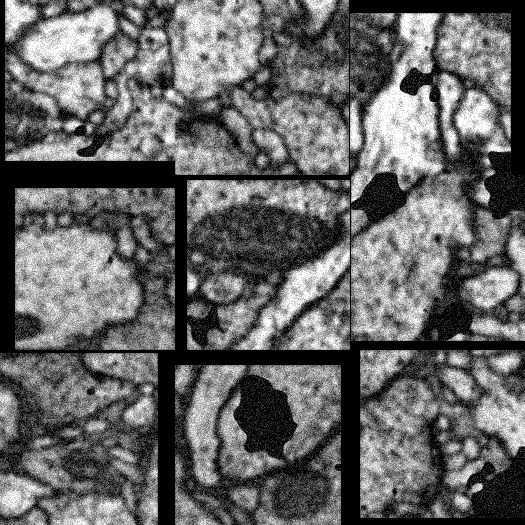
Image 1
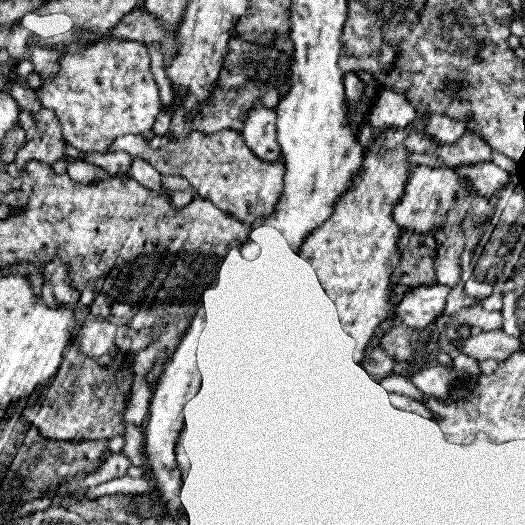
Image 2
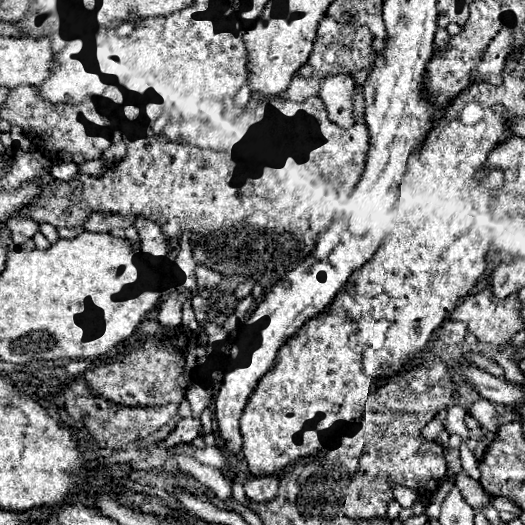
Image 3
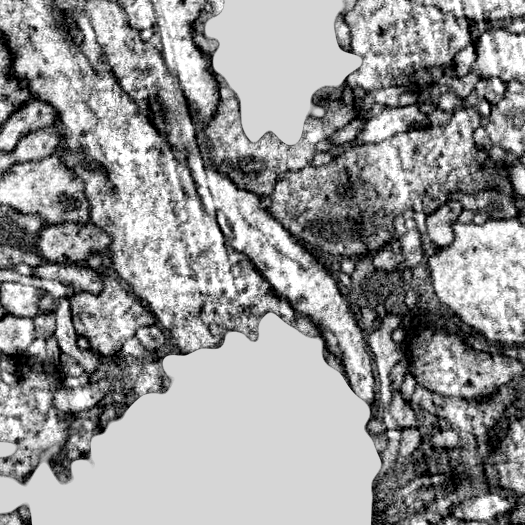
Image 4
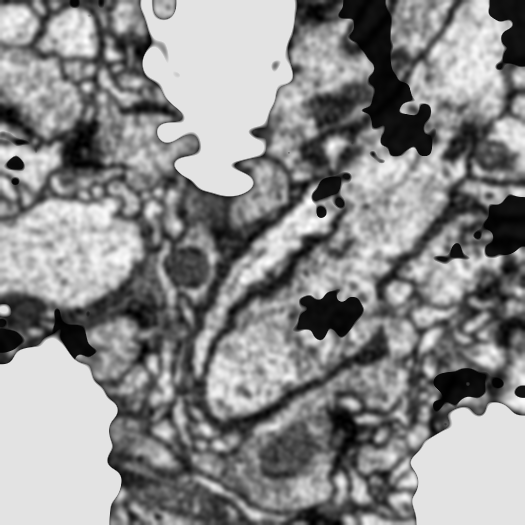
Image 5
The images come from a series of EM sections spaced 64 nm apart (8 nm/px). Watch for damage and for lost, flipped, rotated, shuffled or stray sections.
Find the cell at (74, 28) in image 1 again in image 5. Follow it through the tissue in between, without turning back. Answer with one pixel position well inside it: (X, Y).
(74, 33)

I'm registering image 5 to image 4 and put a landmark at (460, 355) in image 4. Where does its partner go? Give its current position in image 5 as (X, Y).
(100, 334)

